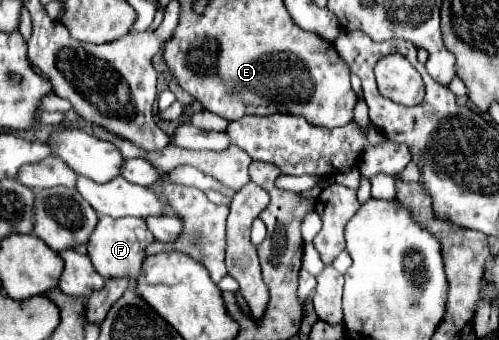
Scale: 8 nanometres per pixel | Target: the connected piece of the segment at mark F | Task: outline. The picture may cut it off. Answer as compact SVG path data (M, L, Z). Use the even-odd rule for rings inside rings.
M100 217L100 221L96 223L96 227L92 231L92 237L86 243L86 251L88 251L88 257L94 265L94 269L102 277L130 275L132 279L136 279L140 273L142 259L144 259L144 247L150 241L154 241L154 237L148 231L144 219L138 219L138 217L122 217L122 219Z

